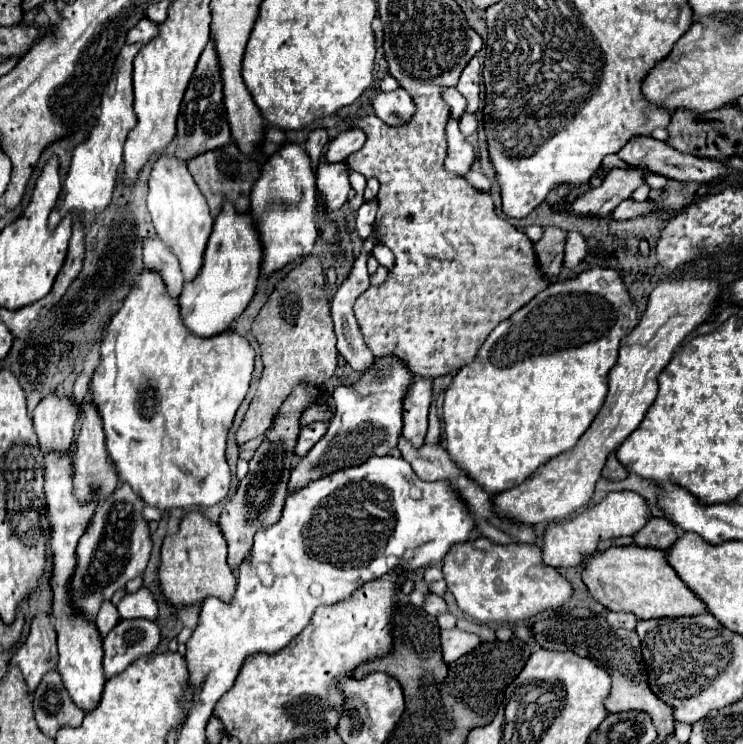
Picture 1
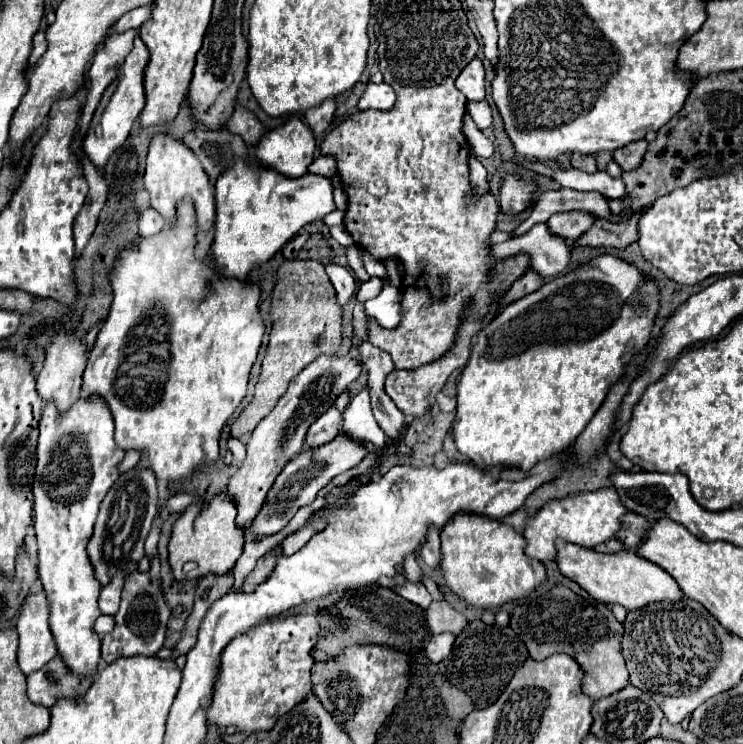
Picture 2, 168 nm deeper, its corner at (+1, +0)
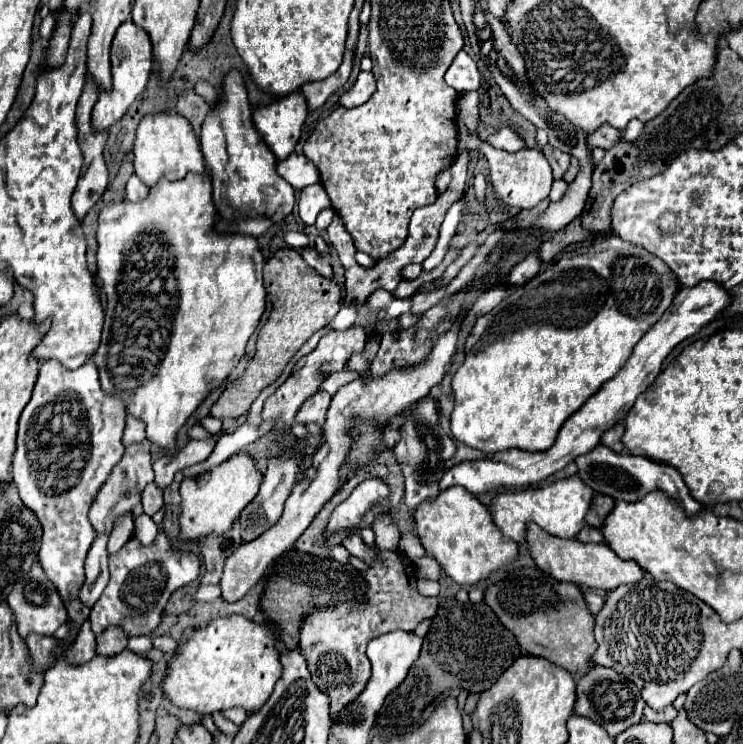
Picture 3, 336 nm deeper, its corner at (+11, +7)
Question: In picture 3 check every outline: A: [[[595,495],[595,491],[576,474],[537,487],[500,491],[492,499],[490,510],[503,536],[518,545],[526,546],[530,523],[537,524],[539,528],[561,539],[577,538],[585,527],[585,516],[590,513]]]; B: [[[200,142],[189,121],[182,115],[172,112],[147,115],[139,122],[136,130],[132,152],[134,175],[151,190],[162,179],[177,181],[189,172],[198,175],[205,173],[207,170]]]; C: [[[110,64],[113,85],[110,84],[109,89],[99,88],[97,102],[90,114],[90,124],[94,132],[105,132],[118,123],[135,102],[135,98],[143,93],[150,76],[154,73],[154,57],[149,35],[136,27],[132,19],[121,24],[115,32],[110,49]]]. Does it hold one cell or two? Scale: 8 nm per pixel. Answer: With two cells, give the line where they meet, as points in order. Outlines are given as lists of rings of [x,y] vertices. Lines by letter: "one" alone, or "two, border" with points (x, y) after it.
A: one
B: one
C: one

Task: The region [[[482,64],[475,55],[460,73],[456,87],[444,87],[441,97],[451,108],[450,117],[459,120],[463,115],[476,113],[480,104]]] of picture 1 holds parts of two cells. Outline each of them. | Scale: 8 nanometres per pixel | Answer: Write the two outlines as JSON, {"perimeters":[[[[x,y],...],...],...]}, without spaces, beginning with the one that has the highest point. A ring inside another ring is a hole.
{"perimeters":[[[[475,55],[460,73],[456,90],[466,98],[466,113],[476,113],[480,104],[480,86],[482,82],[482,64]]],[[[444,87],[441,91],[441,97],[451,108],[451,118],[459,120],[466,114],[466,98],[455,87]]]]}

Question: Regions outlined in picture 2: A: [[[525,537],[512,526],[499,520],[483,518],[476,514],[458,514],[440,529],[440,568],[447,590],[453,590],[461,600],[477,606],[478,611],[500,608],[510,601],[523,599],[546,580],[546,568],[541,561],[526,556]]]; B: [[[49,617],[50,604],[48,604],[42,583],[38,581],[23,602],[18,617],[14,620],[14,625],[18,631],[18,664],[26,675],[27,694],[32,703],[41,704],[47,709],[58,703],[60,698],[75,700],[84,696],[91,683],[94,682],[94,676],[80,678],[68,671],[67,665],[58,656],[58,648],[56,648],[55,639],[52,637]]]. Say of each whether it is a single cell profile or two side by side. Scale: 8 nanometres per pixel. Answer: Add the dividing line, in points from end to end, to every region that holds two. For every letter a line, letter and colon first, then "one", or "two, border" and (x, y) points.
A: one
B: two, border (57, 655), (54, 655), (46, 663), (26, 675)

